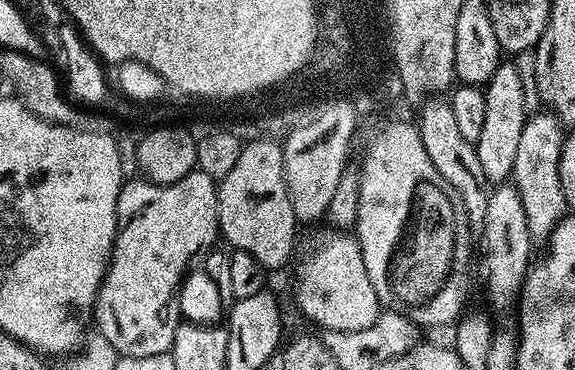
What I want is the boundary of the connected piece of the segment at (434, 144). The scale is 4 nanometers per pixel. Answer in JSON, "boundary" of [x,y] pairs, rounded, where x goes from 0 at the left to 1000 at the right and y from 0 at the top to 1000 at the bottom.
{"boundary":[[[743,268],[734,284],[736,297],[729,305],[725,346],[732,386],[739,397],[739,419],[746,419],[753,451],[767,462],[767,484],[774,484],[774,495],[781,495],[788,516],[795,516],[821,622],[838,622],[843,603],[843,557],[850,549],[847,535],[850,492],[843,484],[843,462],[837,454],[837,430],[830,430],[824,389],[816,376],[807,376],[802,351],[795,346],[795,319],[788,314],[783,270]]]}

